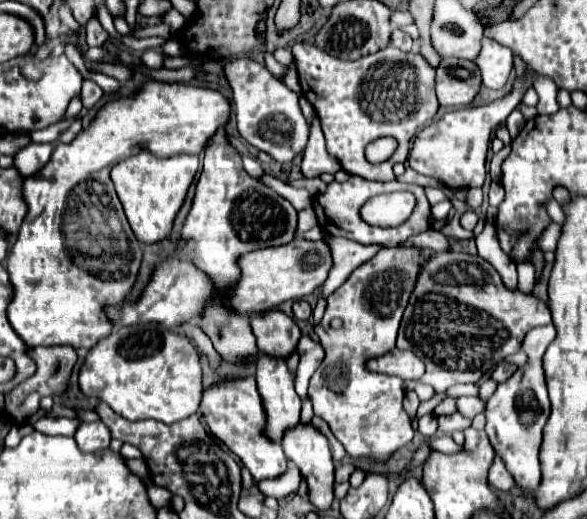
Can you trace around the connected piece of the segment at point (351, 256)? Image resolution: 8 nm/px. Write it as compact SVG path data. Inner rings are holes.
M326 236L326 242L330 242L332 248L332 258L334 258L334 266L330 270L328 282L324 282L324 286L320 288L322 298L328 298L338 286L342 286L346 282L346 278L364 262L368 262L372 256L376 256L376 252L380 250L378 244L370 244L364 246L360 242L348 240L348 238L334 238L334 236Z

